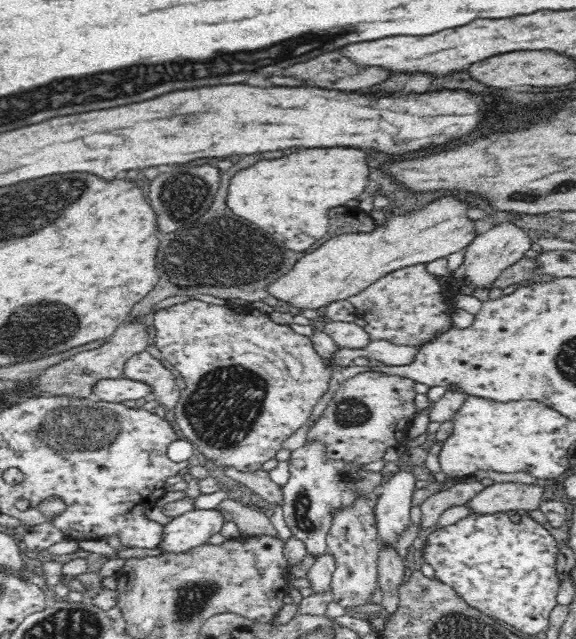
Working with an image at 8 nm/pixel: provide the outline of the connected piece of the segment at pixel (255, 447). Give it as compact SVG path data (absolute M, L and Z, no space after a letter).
M190 299L171 307L155 311L153 325L156 328L155 345L160 350L164 361L175 367L186 384L186 389L181 391L179 401L171 412L170 417L175 423L176 429L183 439L187 440L193 447L196 447L204 457L212 460L216 466L235 467L238 471L256 471L263 463L270 461L278 451L282 450L282 443L293 433L306 425L314 411L314 407L320 398L327 393L330 387L330 380L333 372L340 370L338 366L327 365L324 358L318 355L314 349L311 339L307 336L296 333L294 329L286 324L278 324L272 321L267 314L263 314L256 308L237 309L228 305L214 305L197 299Z

